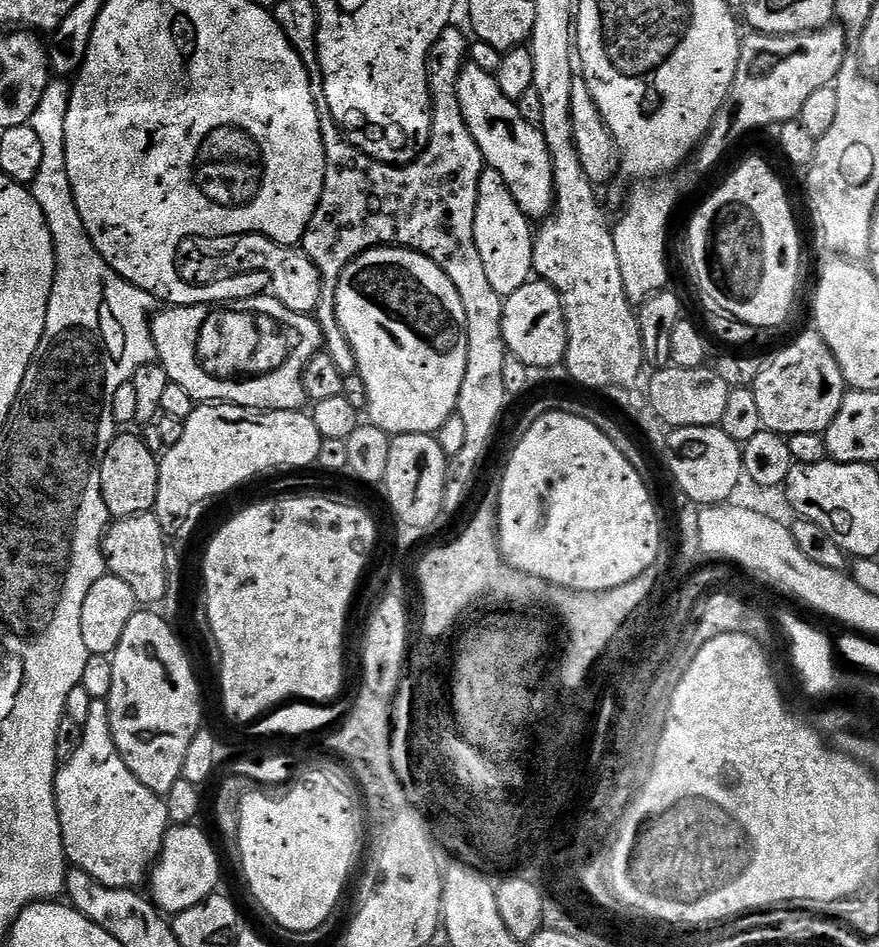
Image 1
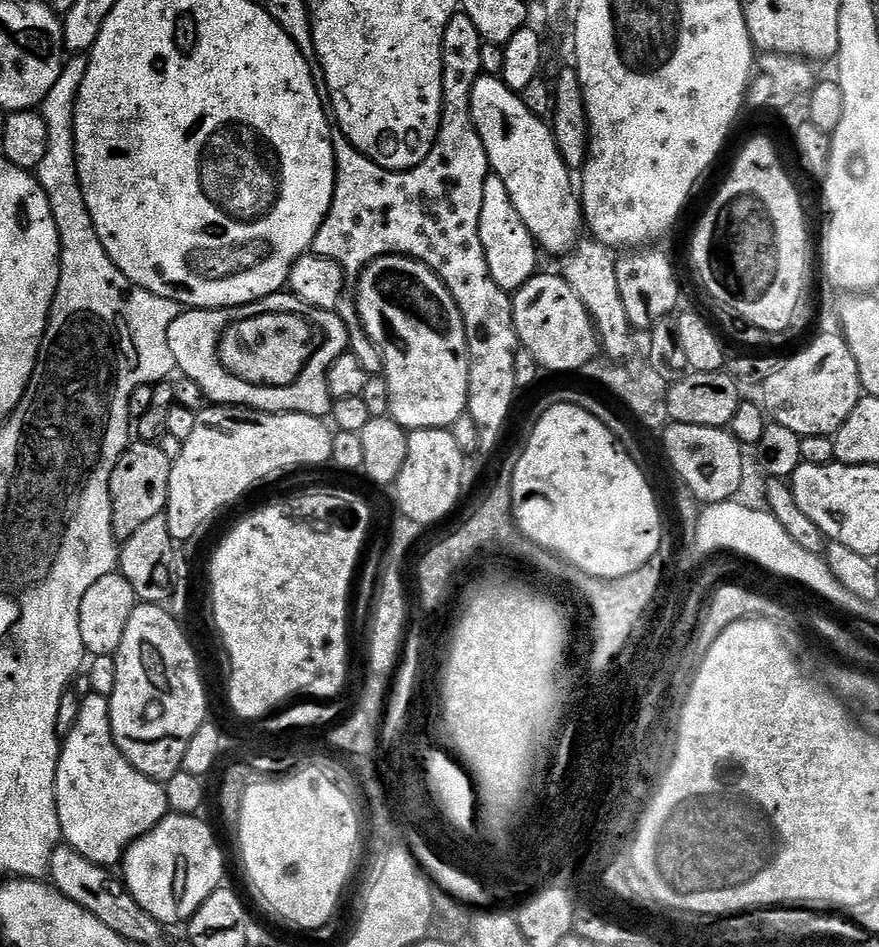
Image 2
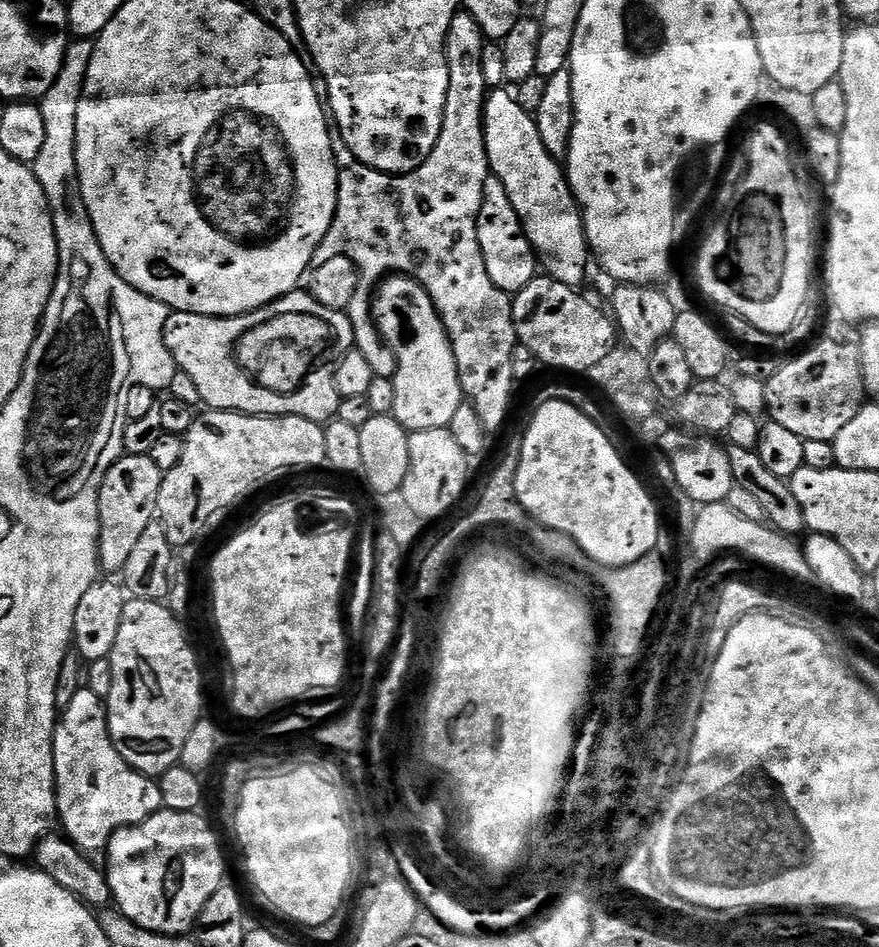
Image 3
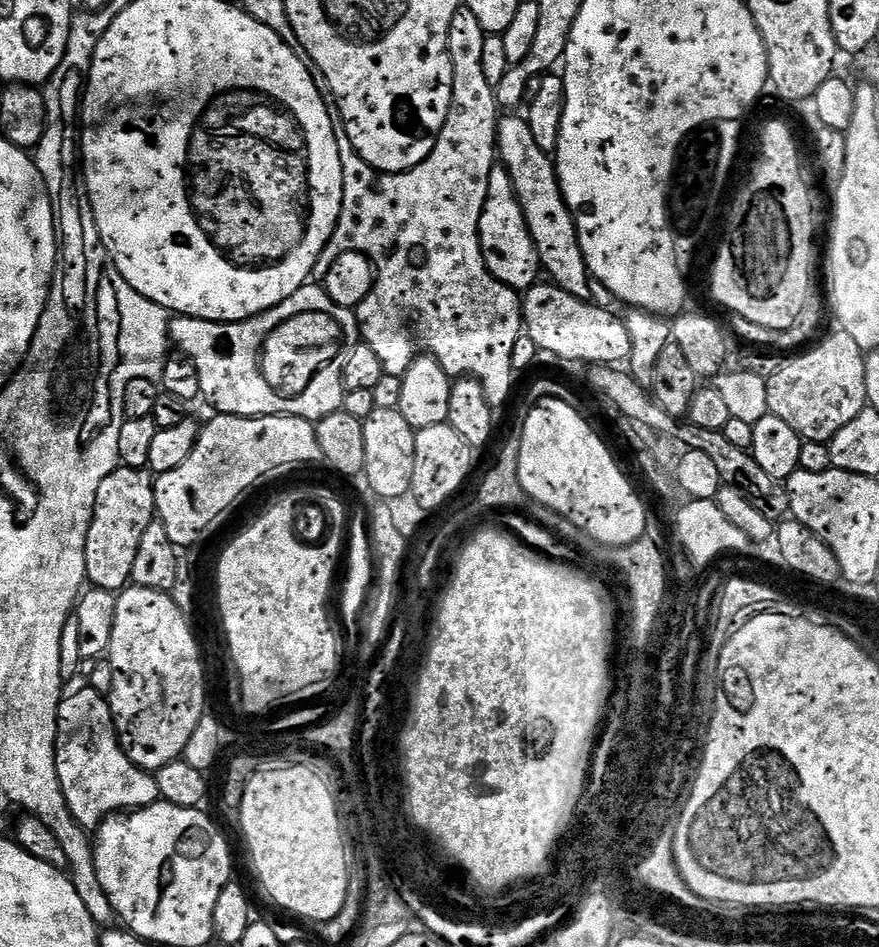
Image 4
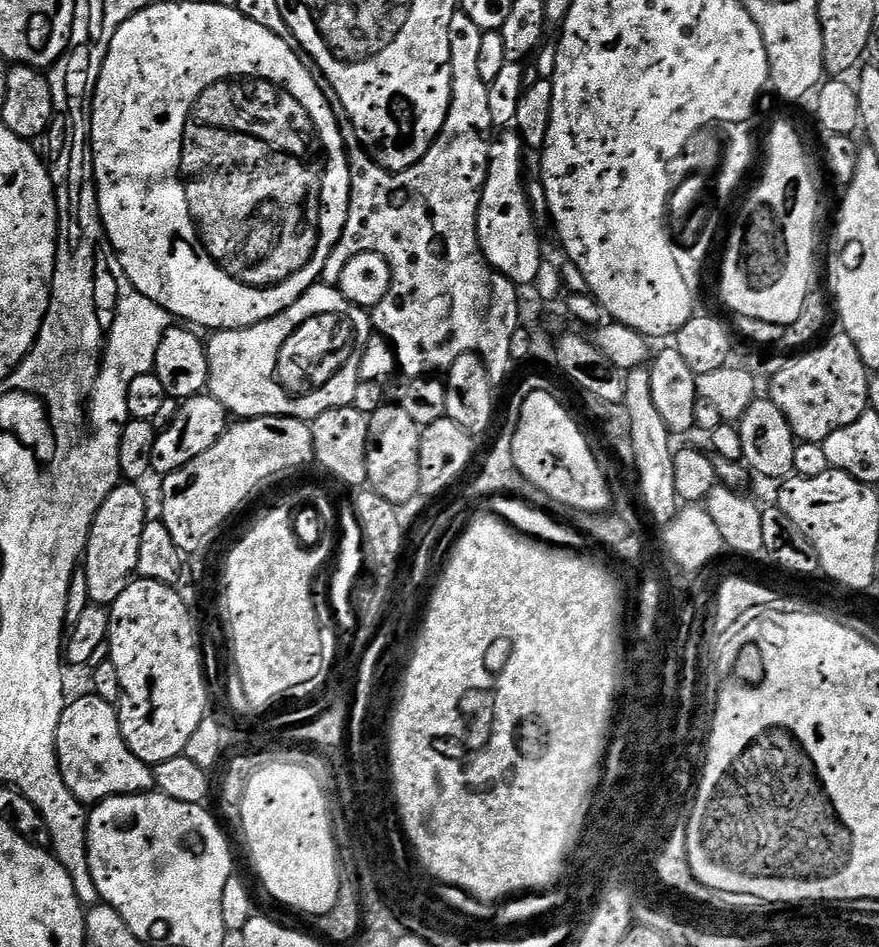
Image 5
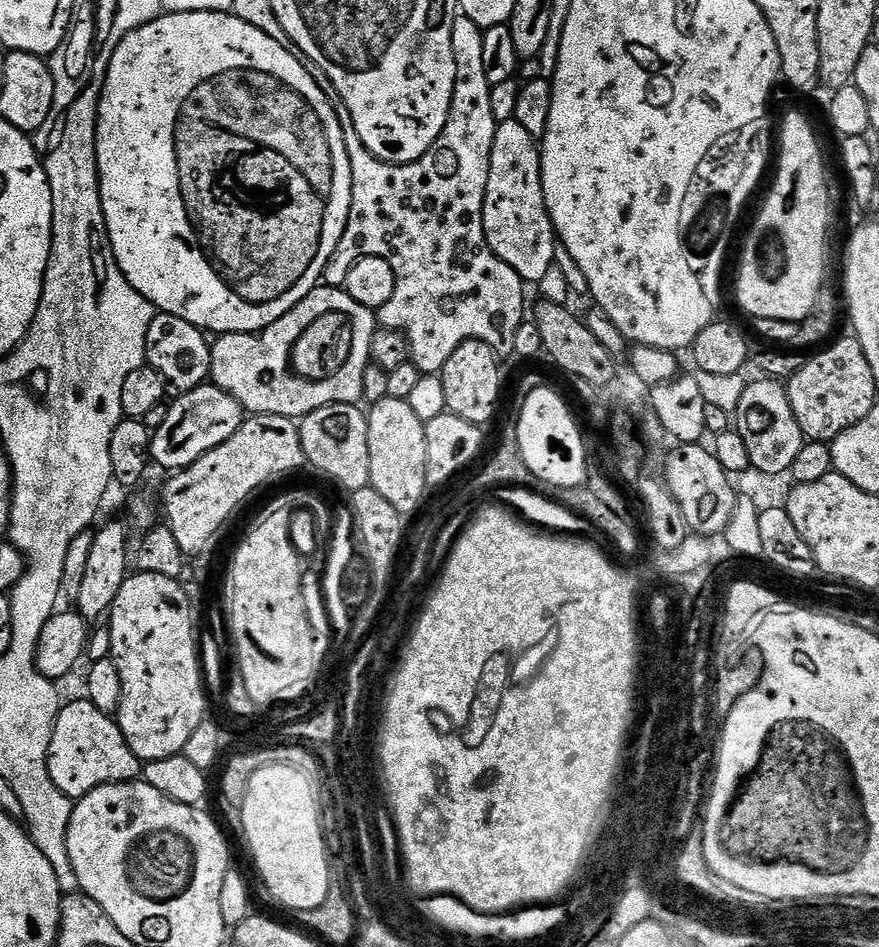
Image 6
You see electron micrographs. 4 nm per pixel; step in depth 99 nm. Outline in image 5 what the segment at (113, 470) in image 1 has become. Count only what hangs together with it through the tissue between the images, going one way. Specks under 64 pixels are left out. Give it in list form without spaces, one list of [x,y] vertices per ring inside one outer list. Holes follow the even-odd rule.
[[[121,482],[102,502],[94,522],[90,526],[88,546],[82,557],[82,571],[86,578],[86,587],[90,592],[90,601],[96,606],[111,605],[113,600],[126,590],[136,576],[138,549],[142,543],[142,530],[150,519],[148,504],[132,482]]]

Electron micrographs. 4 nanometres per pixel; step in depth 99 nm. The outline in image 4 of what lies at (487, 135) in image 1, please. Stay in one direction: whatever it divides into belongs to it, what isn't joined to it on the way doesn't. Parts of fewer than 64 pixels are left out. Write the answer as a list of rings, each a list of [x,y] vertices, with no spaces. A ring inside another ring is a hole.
[[[520,114],[505,115],[500,121],[500,127],[496,129],[498,160],[514,182],[516,197],[522,206],[522,214],[536,247],[540,267],[547,275],[548,272],[552,275],[549,276],[551,283],[566,290],[566,294],[574,294],[574,298],[579,300],[591,301],[594,281],[588,274],[586,258],[578,242],[576,218],[564,201],[553,157],[542,151],[538,142],[534,142],[534,134],[530,134],[527,119],[523,115],[516,115]]]

